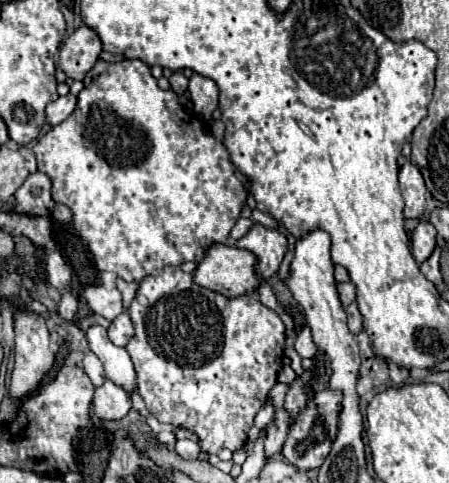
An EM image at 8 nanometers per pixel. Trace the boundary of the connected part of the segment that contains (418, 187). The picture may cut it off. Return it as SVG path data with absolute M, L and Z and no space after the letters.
M405 162L403 168L399 170L399 184L401 184L401 194L405 198L405 210L403 210L405 218L419 218L426 209L427 188L417 166Z

